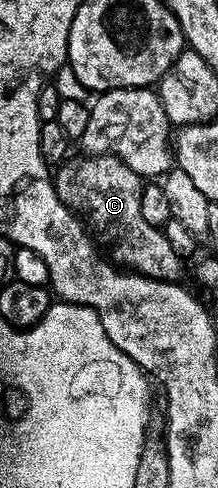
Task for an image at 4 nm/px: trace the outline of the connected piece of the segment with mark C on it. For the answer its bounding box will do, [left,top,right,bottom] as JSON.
[53,153,183,280]

